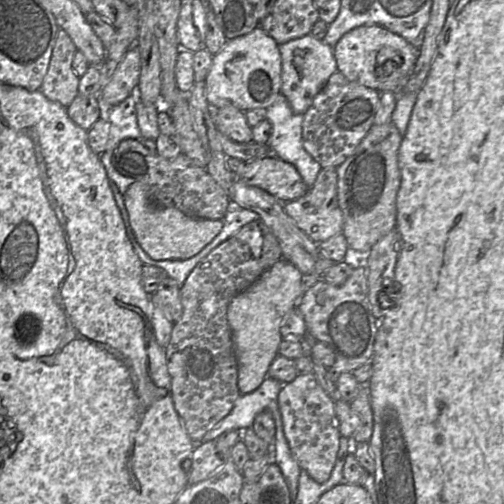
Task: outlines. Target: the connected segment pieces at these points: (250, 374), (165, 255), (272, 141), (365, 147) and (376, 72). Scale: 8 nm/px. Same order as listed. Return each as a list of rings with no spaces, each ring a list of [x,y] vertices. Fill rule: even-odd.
[[[281,258],[247,289],[235,296],[227,308],[227,320],[238,366],[237,385],[241,394],[256,390],[267,377],[282,341],[280,328],[287,313],[303,295],[303,274]]]
[[[132,183],[123,195],[129,223],[136,240],[153,260],[186,260],[198,254],[222,230],[221,219],[190,217],[174,207],[157,207],[147,197],[148,186]]]
[[[280,92],[273,104],[266,108],[265,119],[271,124],[267,145],[275,156],[291,163],[303,181],[311,187],[322,166],[302,145],[303,114],[294,113]]]
[[[392,122],[373,124],[354,153],[336,168],[337,197],[344,218],[343,234],[351,253],[370,253],[374,244],[396,228],[396,198],[401,185],[398,152],[402,139]]]
[[[375,24],[358,26],[348,31],[336,43],[333,47],[333,51],[338,71],[348,80],[357,82],[379,92],[394,92],[388,88],[384,88],[384,77],[381,77],[382,72],[389,74],[393,68],[397,68],[396,72],[403,74],[404,77],[410,77],[419,56],[419,48],[416,45],[408,42],[402,36],[391,32],[385,27]],[[383,47],[394,49],[401,57],[401,64],[396,63],[393,59],[378,64],[377,54]]]

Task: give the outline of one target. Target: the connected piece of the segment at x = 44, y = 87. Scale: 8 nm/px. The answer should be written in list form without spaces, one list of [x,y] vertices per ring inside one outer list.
[[[59,29],[47,73],[39,89],[48,100],[65,108],[78,95],[79,77],[72,67],[76,51],[75,44],[67,32]]]

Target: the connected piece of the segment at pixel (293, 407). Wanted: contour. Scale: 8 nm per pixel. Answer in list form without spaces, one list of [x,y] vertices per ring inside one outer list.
[[[314,373],[299,374],[284,385],[278,395],[278,407],[282,416],[284,434],[291,454],[301,470],[306,471],[317,483],[325,483],[334,468],[340,445],[339,422],[335,413],[334,401],[319,384]]]

